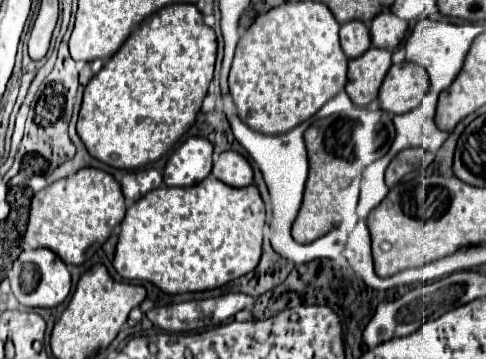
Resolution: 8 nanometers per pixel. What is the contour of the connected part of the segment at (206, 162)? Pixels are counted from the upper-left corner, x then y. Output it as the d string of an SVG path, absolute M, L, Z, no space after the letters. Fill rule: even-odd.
M204 137L186 139L168 159L164 183L170 187L188 187L206 179L212 171L212 143Z

